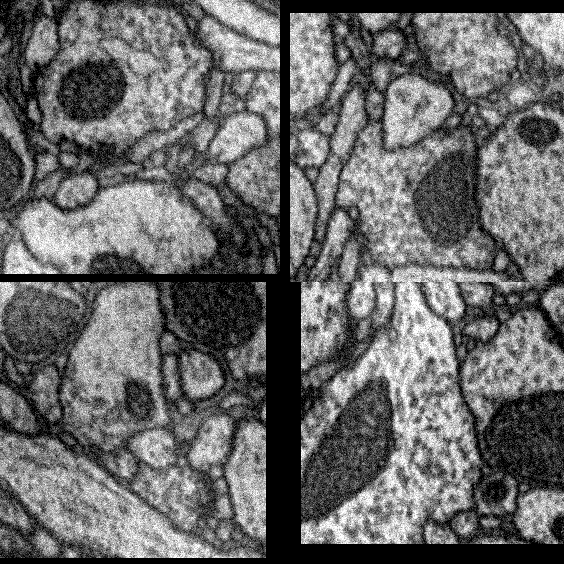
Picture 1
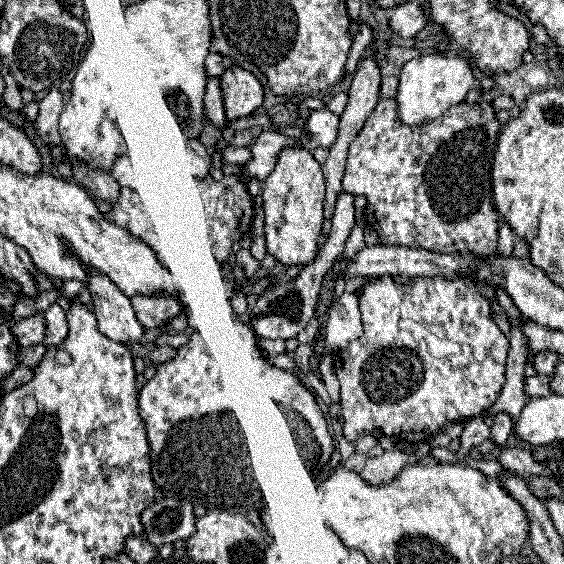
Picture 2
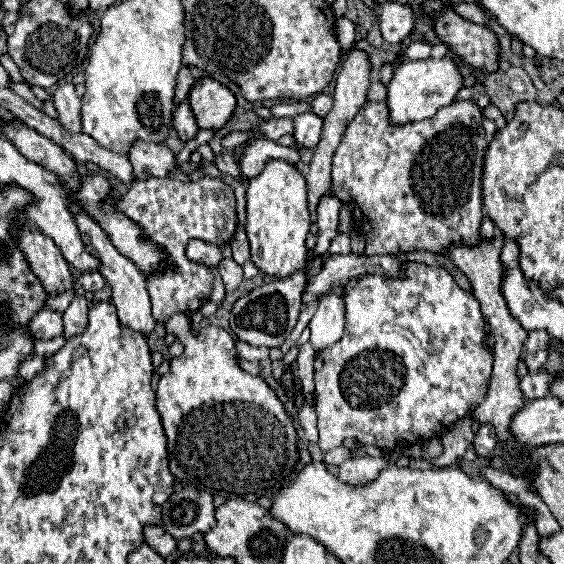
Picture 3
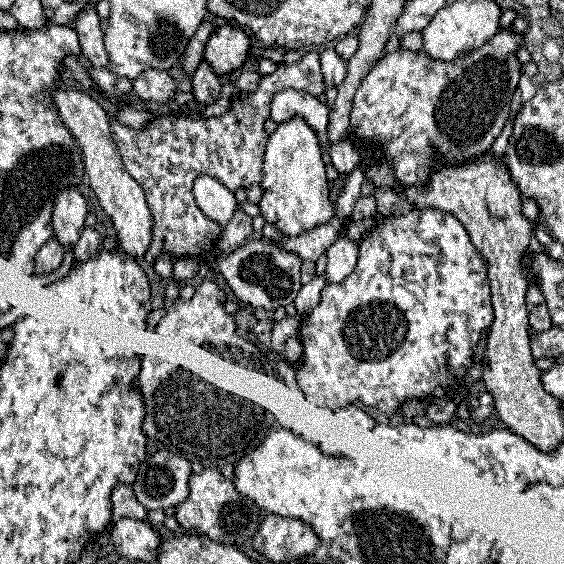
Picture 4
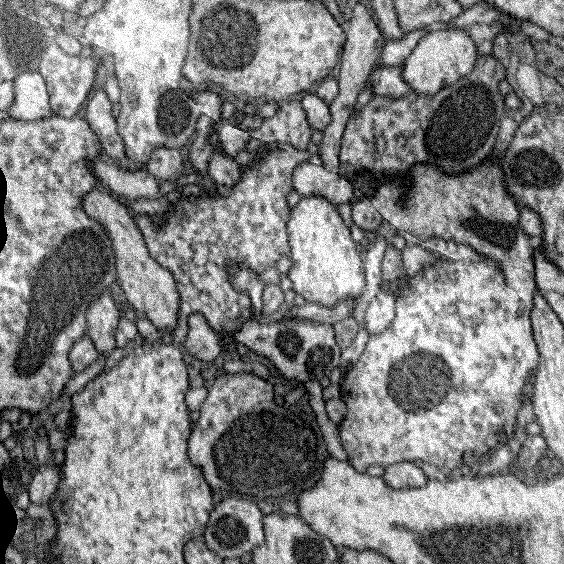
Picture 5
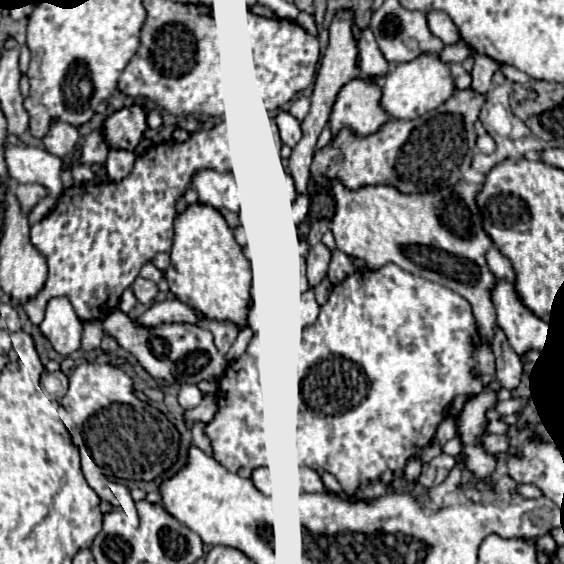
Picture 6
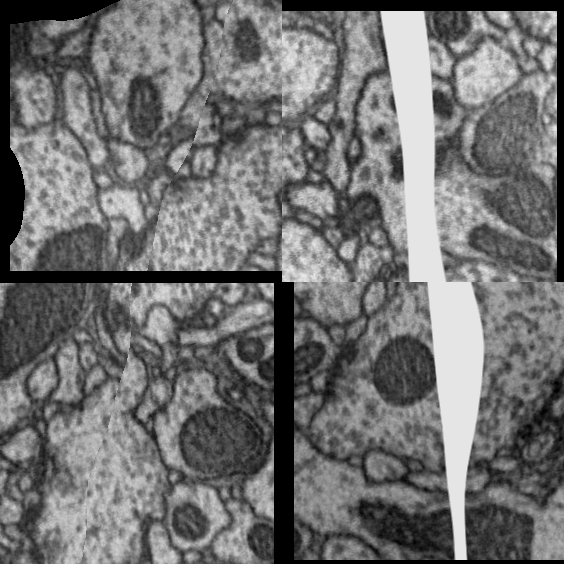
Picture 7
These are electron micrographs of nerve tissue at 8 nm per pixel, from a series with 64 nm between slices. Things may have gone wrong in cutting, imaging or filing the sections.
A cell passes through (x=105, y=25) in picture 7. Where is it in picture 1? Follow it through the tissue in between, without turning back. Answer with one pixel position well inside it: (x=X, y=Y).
(x=112, y=387)

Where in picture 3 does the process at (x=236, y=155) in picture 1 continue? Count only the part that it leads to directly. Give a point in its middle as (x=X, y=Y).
(x=547, y=421)

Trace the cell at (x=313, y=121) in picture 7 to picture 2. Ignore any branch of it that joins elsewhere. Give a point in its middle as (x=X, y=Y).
(x=322, y=128)

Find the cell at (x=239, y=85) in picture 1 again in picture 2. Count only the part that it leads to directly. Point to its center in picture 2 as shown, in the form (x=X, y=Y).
(x=544, y=362)

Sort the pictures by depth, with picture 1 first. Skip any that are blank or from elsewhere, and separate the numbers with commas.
1, 2, 3, 4, 5, 6, 7

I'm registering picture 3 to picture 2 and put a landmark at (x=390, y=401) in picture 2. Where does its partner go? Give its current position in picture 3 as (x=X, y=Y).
(x=370, y=407)

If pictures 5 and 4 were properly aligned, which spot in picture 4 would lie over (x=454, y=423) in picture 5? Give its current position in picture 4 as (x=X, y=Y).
(x=404, y=373)

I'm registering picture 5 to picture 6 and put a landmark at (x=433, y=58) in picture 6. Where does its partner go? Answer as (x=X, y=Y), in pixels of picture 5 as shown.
(x=457, y=23)

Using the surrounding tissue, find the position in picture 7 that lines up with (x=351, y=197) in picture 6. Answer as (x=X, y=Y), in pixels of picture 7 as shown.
(x=396, y=196)

